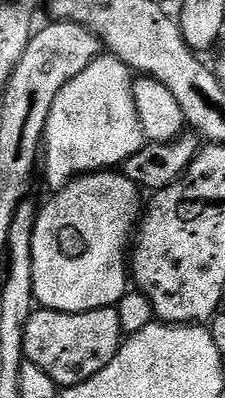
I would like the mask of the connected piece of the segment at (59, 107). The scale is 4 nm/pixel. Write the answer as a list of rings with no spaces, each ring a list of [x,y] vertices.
[[[100,54],[60,90],[53,102],[53,110],[49,110],[41,149],[41,170],[43,166],[43,176],[51,190],[61,189],[78,176],[86,176],[89,172],[118,169],[130,156],[137,154],[137,150],[143,148],[145,141],[133,102],[132,83],[133,73],[130,68],[126,68],[115,56]]]

